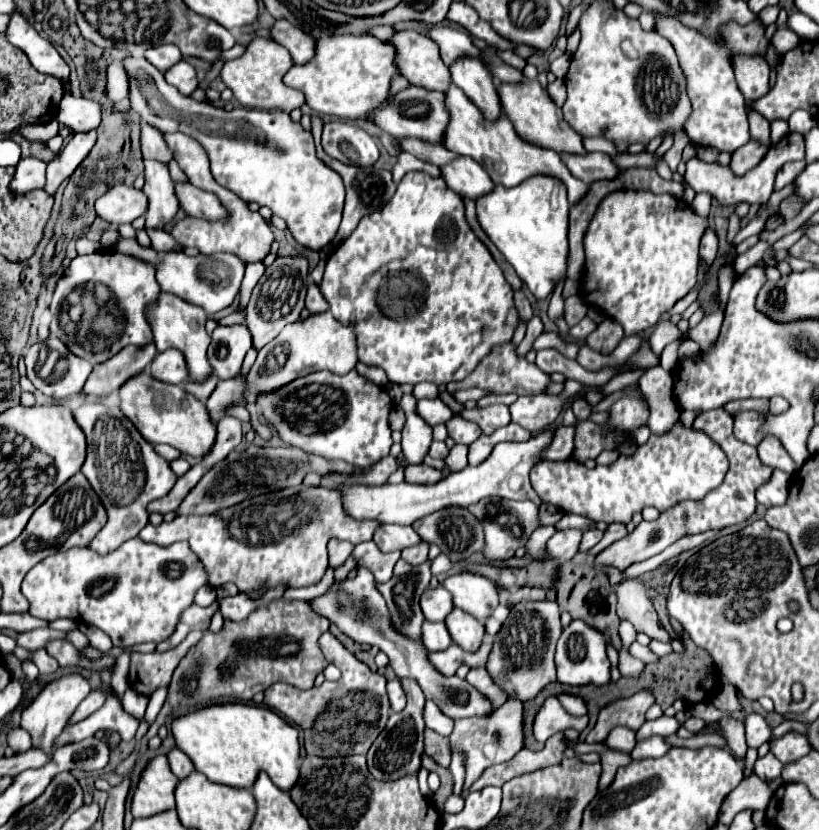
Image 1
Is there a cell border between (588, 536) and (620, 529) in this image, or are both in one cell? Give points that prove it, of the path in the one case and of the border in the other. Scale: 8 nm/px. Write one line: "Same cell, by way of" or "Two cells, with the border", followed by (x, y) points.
Two cells, with the border (589, 551), (603, 538), (604, 531)

